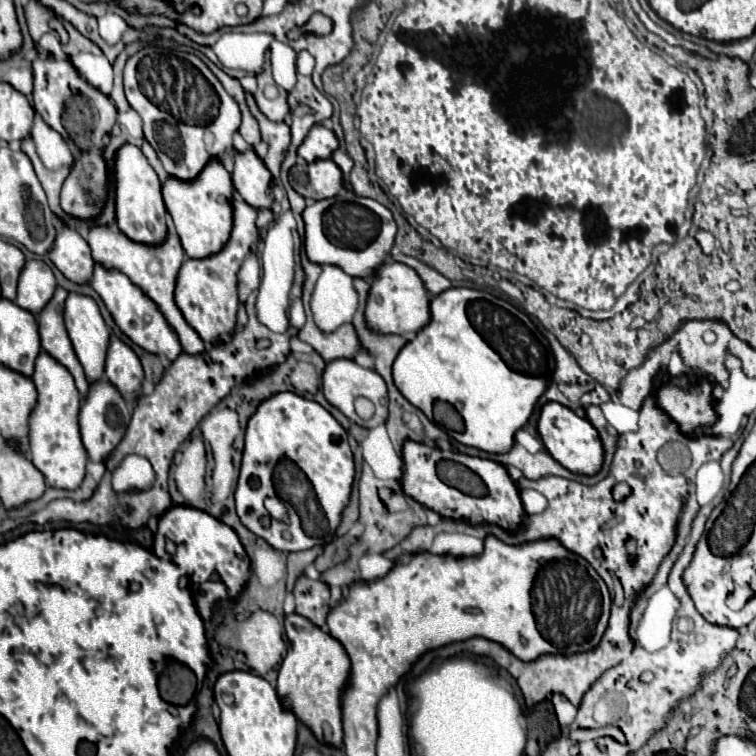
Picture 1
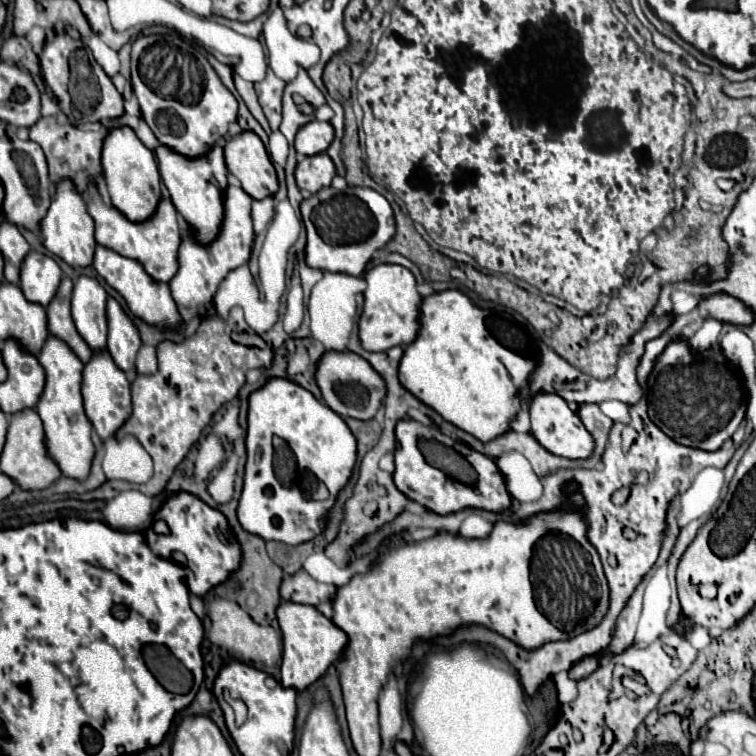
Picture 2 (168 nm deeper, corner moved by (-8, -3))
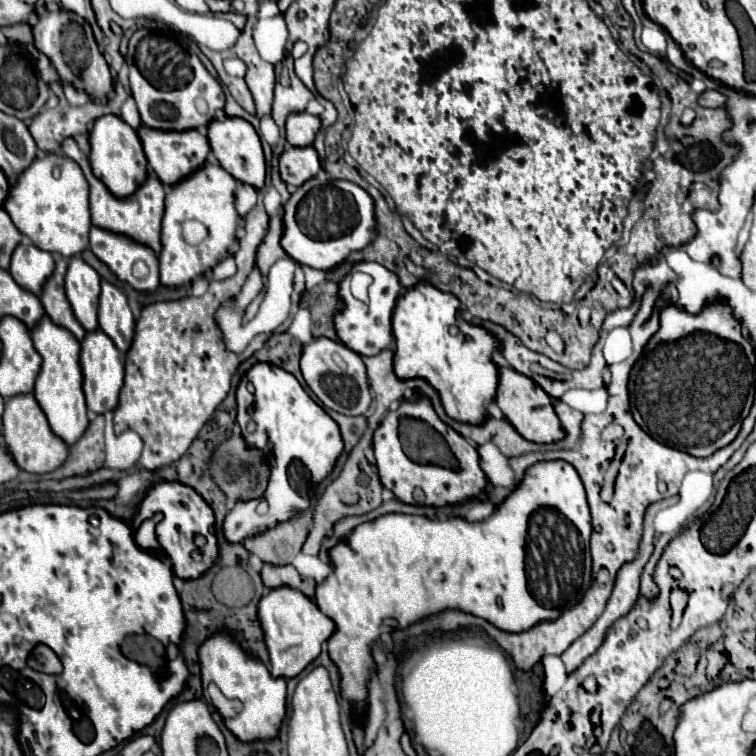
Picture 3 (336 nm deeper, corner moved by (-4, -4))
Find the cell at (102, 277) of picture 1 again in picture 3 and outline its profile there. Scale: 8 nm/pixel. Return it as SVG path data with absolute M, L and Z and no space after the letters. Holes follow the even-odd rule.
M93 226L93 228L91 228L91 236L89 236L89 248L93 250L93 254L95 254L101 262L105 262L105 264L111 268L111 272L113 272L119 280L129 282L135 290L147 290L147 292L155 292L155 290L157 290L157 286L159 286L159 260L157 260L157 254L155 254L149 246L145 246L145 244L141 244L141 242L135 242L133 238L129 238L129 236L125 236L125 234L115 234L115 232L111 232L111 230ZM137 262L143 262L143 264L147 266L147 274L145 274L145 276L141 276L141 274L137 276L137 274L135 274L135 264L137 264Z

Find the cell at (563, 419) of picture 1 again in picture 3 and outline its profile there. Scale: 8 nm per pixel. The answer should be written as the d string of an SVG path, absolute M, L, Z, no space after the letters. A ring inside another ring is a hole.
M499 366L499 384L495 394L495 404L501 408L505 418L515 426L515 430L529 442L551 444L565 436L565 432L561 432L561 424L557 420L557 414L553 412L553 404L549 396L545 394L545 390L513 368Z

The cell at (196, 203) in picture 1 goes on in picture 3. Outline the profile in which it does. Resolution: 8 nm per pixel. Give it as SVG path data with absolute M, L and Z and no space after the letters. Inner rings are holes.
M139 126L137 134L143 144L147 162L151 164L151 168L155 170L159 180L169 186L177 184L177 180L181 180L181 176L189 176L189 172L193 172L193 168L201 168L201 164L205 162L209 150L211 150L207 138L199 130L175 132L175 130L157 130L157 128L149 128L149 126Z

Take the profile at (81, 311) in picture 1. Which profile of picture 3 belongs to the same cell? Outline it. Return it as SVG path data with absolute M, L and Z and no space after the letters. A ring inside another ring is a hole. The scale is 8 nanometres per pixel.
M73 256L65 274L67 298L81 326L89 332L97 328L97 300L99 300L99 274L81 256Z

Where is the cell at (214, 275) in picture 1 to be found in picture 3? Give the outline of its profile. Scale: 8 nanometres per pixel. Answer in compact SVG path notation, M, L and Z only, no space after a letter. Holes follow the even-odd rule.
M207 158L205 164L193 174L185 176L177 184L167 188L165 196L165 214L161 224L161 252L159 252L159 274L161 284L165 286L183 286L191 282L201 272L213 268L223 256L231 252L237 242L237 222L239 214L235 210L235 178L225 172L217 160ZM185 220L199 220L205 224L209 236L197 244L189 246L181 236L181 224Z

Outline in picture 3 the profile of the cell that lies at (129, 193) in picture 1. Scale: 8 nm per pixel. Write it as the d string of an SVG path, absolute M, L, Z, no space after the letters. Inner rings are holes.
M107 114L95 120L93 130L89 132L89 162L93 168L93 174L115 194L115 196L129 196L129 192L137 190L137 184L145 180L147 172L147 158L141 148L141 140L137 132L123 122L115 114Z

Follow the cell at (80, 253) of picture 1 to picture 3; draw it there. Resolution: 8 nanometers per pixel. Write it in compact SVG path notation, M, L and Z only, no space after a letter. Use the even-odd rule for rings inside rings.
M55 152L37 156L31 166L19 174L15 186L9 190L3 208L9 212L17 230L41 250L59 252L61 256L71 258L89 246L89 184L79 164L67 156Z

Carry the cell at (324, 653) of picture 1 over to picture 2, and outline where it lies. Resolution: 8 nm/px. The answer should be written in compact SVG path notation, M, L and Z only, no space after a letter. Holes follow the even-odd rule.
M281 603L277 607L277 621L283 631L283 663L281 663L281 685L295 691L305 691L311 683L327 673L335 665L349 643L347 635L333 625L315 607L305 607L299 603Z

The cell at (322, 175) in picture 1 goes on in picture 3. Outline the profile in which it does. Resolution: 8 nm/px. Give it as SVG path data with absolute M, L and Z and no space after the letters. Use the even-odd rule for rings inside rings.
M285 146L283 154L279 156L279 172L285 184L301 186L309 178L313 178L319 170L321 164L313 146L305 146L305 148Z

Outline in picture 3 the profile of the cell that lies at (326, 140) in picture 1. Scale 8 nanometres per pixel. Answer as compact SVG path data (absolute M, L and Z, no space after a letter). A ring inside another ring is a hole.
M293 112L285 124L285 138L291 146L311 146L321 120L309 112Z

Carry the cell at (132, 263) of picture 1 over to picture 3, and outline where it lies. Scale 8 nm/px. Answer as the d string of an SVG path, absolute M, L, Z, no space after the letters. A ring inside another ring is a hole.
M65 138L63 140L61 152L65 156L73 158L81 166L81 170L83 170L87 182L89 182L89 188L91 188L89 204L91 204L91 220L93 220L93 224L101 226L101 228L107 228L111 232L127 234L129 238L133 238L133 240L137 240L141 244L147 244L155 252L159 252L161 250L161 244L159 244L159 236L161 236L161 212L165 208L165 186L163 186L163 182L153 172L149 172L147 178L145 178L145 182L131 196L117 198L117 196L113 196L109 192L109 188L99 178L93 176L87 156L79 150L79 146L77 146L77 142L73 138Z

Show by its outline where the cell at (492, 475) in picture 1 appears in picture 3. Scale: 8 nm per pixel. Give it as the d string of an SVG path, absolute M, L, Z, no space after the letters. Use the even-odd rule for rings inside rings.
M419 394L415 402L403 400L399 404L399 408L395 411L389 411L387 416L381 420L379 428L373 432L373 452L375 452L375 466L377 466L377 474L381 484L391 490L401 502L413 504L413 490L421 488L425 492L425 504L427 506L445 506L445 504L457 504L457 502L465 502L469 496L477 496L477 492L483 492L483 488L487 486L487 478L479 466L479 454L477 450L455 430L451 430L445 422L433 410L433 404L429 402L429 398L425 394ZM399 416L413 416L415 419L426 421L431 427L435 428L449 444L451 452L455 454L457 462L459 462L459 470L447 470L441 468L437 464L415 464L411 462L405 452L401 450L399 444L399 436L397 436L397 426L399 426Z

